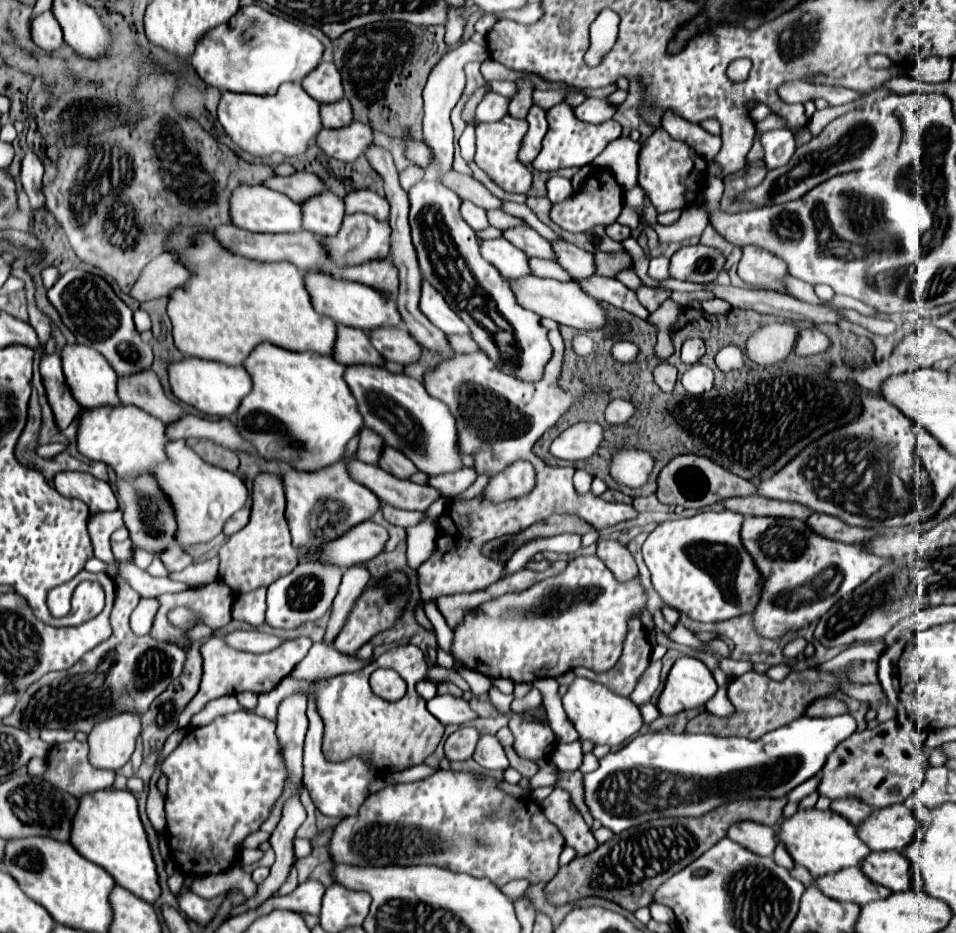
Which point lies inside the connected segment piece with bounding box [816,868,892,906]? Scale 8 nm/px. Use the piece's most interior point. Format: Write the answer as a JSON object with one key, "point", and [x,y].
{"point":[850,885]}

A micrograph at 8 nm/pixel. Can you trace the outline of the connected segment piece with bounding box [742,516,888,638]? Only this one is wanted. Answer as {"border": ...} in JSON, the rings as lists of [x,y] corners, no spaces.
{"border":[[[744,516],[742,524],[742,542],[750,556],[754,558],[758,570],[766,578],[764,592],[760,598],[758,608],[754,610],[754,624],[756,630],[766,638],[780,638],[790,630],[798,630],[808,626],[810,622],[818,620],[826,614],[826,610],[836,604],[842,596],[850,594],[856,586],[866,582],[878,568],[882,568],[888,560],[874,556],[862,550],[858,544],[842,544],[828,538],[814,534],[806,522],[792,520],[792,518],[768,518],[768,516]]]}

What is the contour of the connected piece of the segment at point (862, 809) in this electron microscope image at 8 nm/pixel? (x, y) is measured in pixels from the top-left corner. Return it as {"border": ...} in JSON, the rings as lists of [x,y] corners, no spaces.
{"border":[[[838,798],[838,800],[834,800],[834,802],[830,804],[830,808],[832,808],[836,814],[844,816],[844,818],[846,818],[848,822],[852,822],[854,826],[858,826],[864,818],[868,818],[868,816],[874,812],[874,808],[870,808],[868,804],[856,800],[856,798]]]}

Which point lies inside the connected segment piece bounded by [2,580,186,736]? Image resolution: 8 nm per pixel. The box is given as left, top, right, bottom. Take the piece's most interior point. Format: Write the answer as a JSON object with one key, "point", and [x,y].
{"point":[134,669]}

